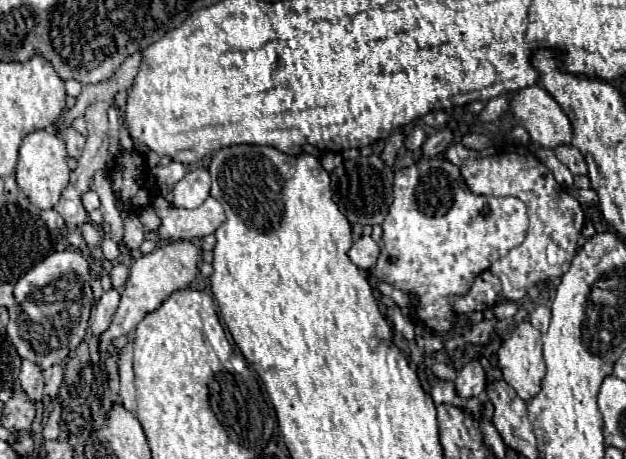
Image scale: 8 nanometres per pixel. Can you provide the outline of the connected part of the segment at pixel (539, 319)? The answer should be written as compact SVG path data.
M538 305L538 307L528 315L528 319L530 319L530 323L532 323L538 331L546 333L548 323L550 323L550 309L544 307L544 305Z

